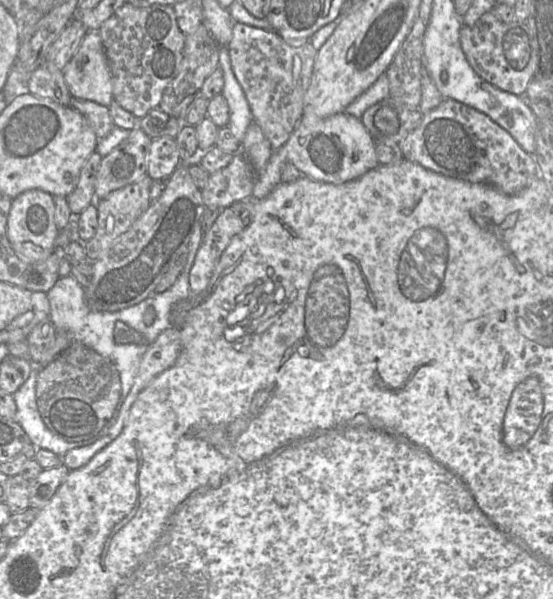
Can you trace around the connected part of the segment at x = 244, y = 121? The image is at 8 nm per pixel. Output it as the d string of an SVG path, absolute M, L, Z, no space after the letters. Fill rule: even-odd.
M227 46L219 48L219 66L224 74L222 95L229 106L229 121L226 127L230 128L233 135L241 143L252 122L252 113L244 91L233 72Z

